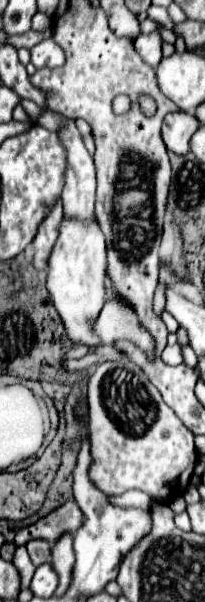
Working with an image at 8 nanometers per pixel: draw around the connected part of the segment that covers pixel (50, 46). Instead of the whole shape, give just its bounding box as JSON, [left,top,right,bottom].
[31,39,65,69]

